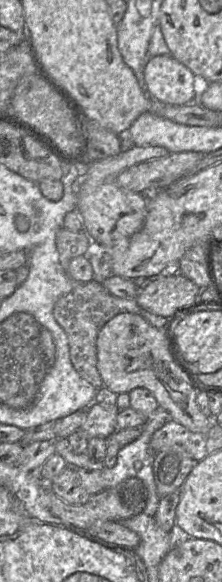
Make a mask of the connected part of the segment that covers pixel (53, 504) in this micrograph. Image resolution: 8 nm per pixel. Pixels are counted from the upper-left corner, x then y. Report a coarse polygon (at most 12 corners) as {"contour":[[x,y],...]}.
{"contour":[[136,477],[69,505],[43,484],[42,502],[64,523],[86,530],[143,512],[147,489]]}

